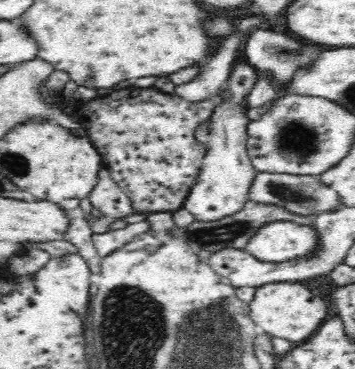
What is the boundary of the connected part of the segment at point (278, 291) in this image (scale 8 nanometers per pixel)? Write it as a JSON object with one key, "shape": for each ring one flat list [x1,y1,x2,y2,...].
{"shape":[[271,282,261,285,248,305,249,319,261,329,261,332,290,342,307,341,314,331,323,325,329,311,329,303,313,295,313,291,300,282]]}

